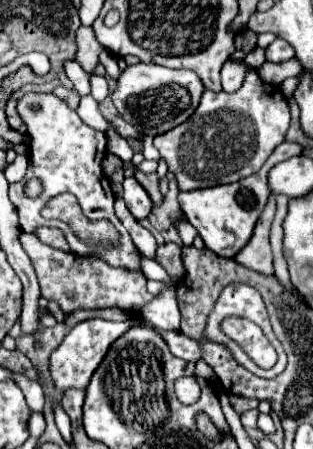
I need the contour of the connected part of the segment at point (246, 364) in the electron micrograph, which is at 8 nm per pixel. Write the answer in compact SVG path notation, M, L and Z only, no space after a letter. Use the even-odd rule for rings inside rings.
M228 284L224 290L222 290L222 294L220 294L220 298L216 300L216 304L214 304L214 308L212 308L212 312L208 314L208 320L206 320L206 328L204 328L204 334L202 336L206 336L204 340L210 340L210 342L218 342L218 344L222 344L222 346L226 346L228 350L230 350L230 354L232 354L232 358L242 366L242 368L246 368L248 372L252 372L252 374L256 374L256 376L260 376L260 378L274 378L274 376L278 376L284 368L286 368L286 352L284 352L284 348L282 348L282 344L278 342L278 338L276 338L276 334L272 332L272 326L270 326L270 320L268 320L268 312L264 310L264 302L262 302L262 298L260 298L260 294L252 288L252 286L246 286L246 284ZM232 314L242 314L242 316L246 316L246 318L250 318L252 322L256 322L262 330L264 330L264 334L266 334L266 338L270 340L270 344L276 348L276 352L278 352L278 362L276 362L276 366L272 368L272 370L262 370L262 368L258 368L238 346L236 346L236 342L232 342L230 338L226 338L222 332L220 332L220 320L224 320L226 316L232 316Z

